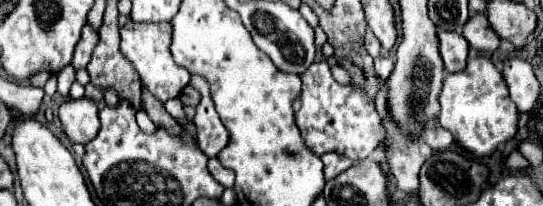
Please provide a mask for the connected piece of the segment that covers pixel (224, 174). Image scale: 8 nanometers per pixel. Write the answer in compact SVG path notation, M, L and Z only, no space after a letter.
M217 157L209 159L209 173L215 177L215 181L219 181L223 187L233 187L233 181L235 181L235 175L231 169L225 169Z

